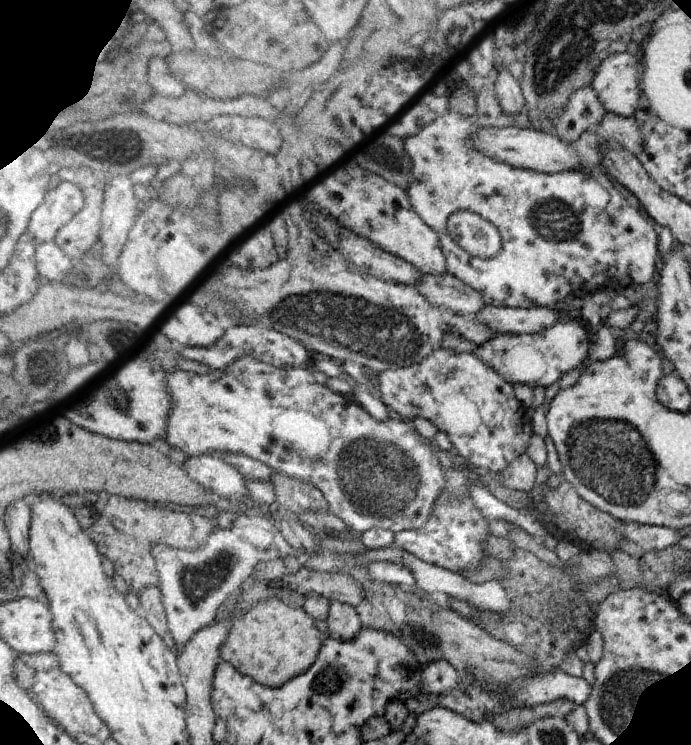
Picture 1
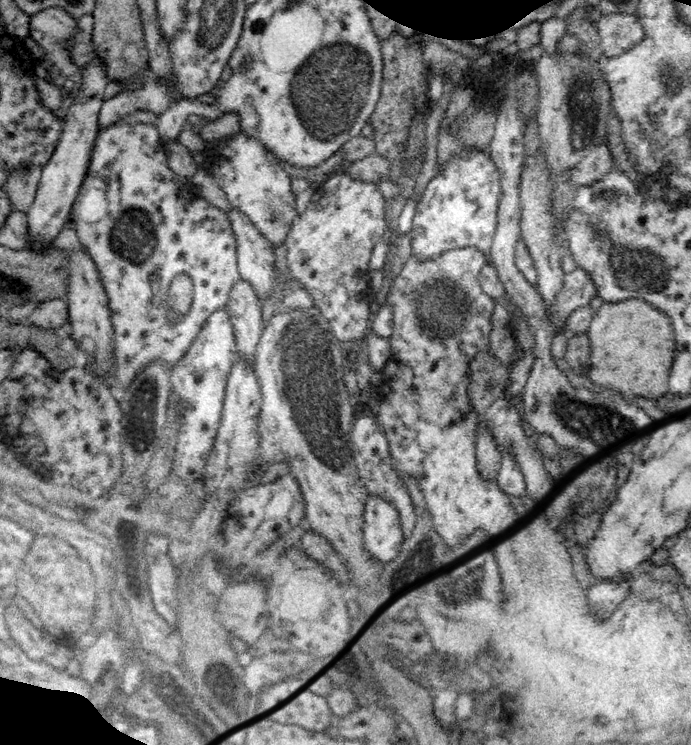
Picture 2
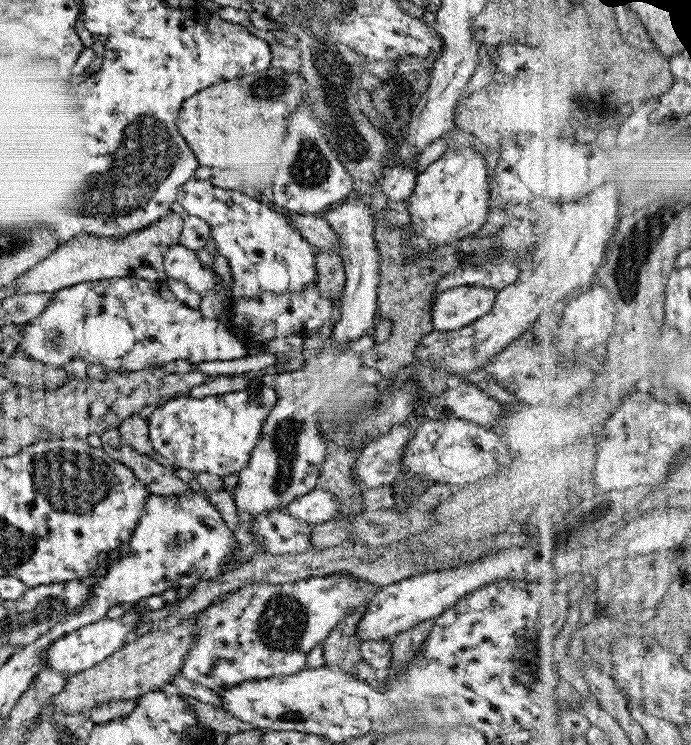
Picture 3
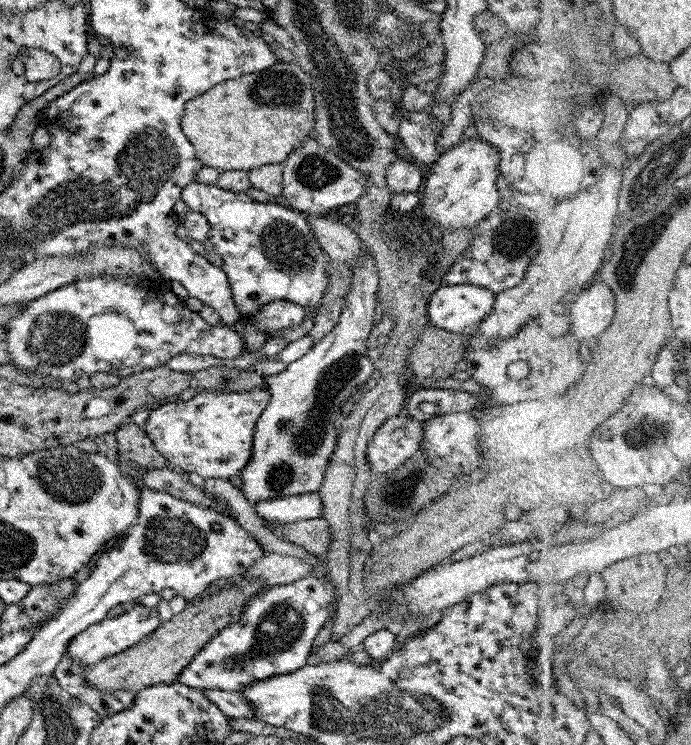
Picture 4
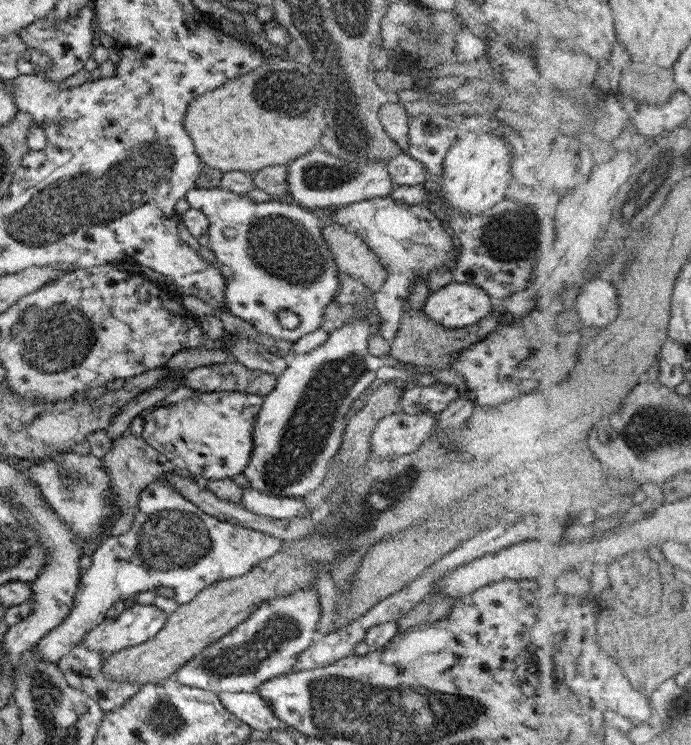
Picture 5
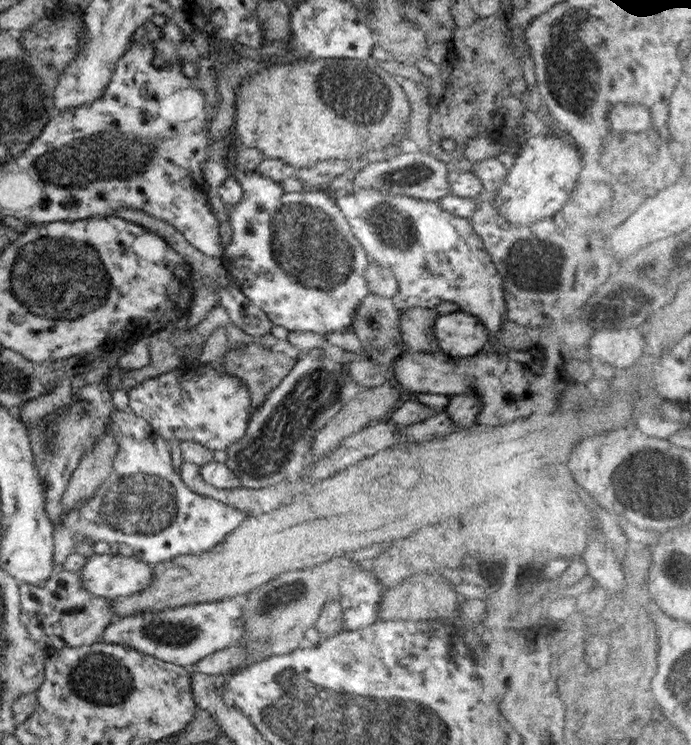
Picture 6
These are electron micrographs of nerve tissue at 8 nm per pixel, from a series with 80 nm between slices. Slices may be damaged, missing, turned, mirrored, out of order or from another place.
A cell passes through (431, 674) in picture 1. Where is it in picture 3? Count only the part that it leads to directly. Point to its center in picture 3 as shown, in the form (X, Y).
(139, 255)

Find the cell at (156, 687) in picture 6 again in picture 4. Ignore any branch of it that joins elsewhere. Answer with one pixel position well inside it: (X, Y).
(171, 729)

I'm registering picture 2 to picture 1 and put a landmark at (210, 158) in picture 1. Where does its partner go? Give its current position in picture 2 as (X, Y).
(197, 601)

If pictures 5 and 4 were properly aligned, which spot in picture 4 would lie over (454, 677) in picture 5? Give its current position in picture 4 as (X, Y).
(454, 677)

